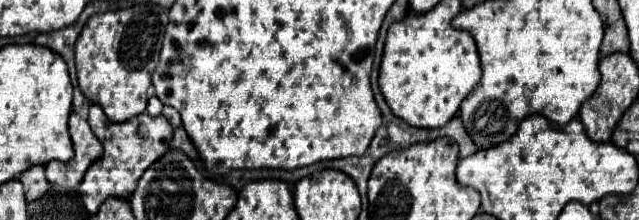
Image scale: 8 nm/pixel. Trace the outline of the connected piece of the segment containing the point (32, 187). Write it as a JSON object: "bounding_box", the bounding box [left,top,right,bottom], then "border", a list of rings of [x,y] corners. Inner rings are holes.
{"bounding_box":[20,165,50,201],"border":[[[34,165],[32,169],[24,171],[20,175],[20,183],[24,185],[26,201],[36,201],[50,189],[48,179],[44,177],[44,167],[42,165]]]}

